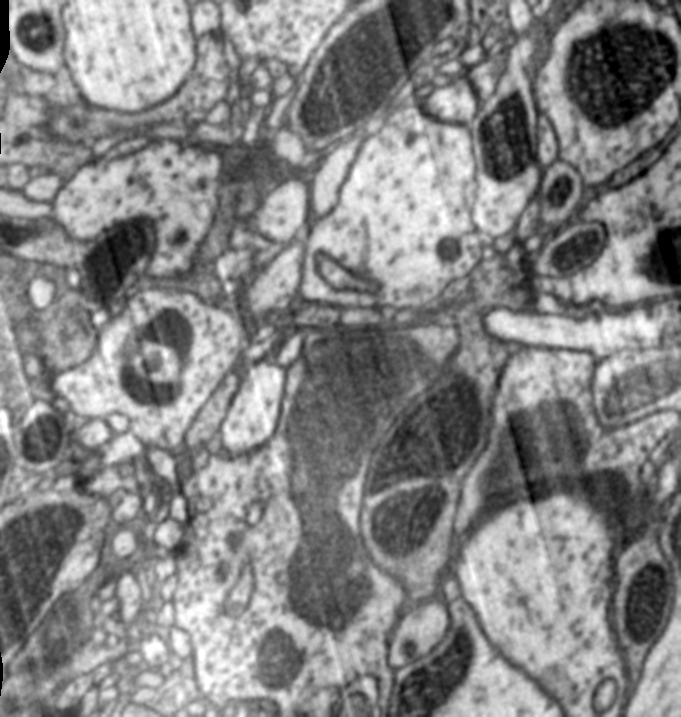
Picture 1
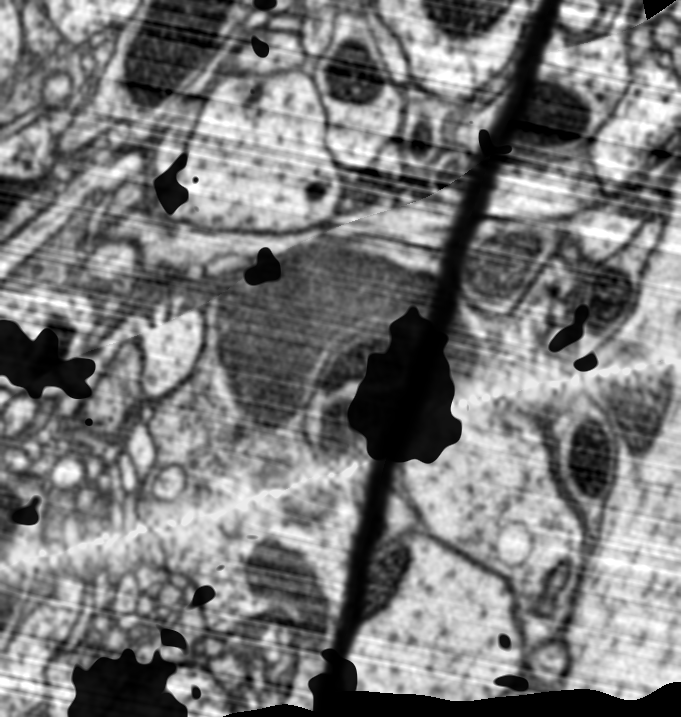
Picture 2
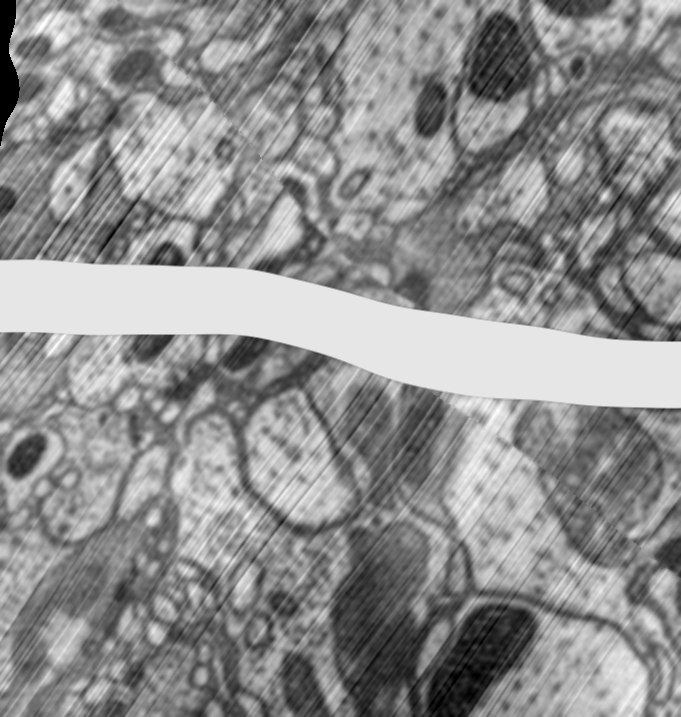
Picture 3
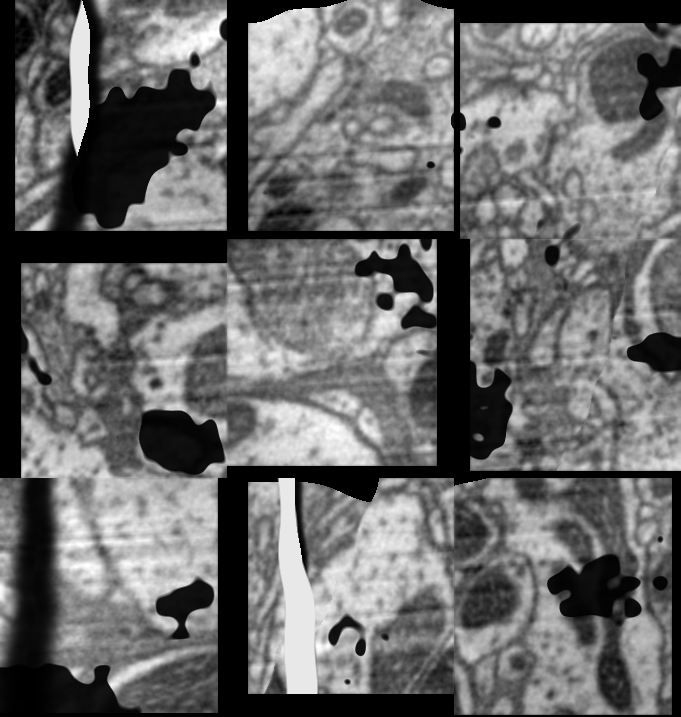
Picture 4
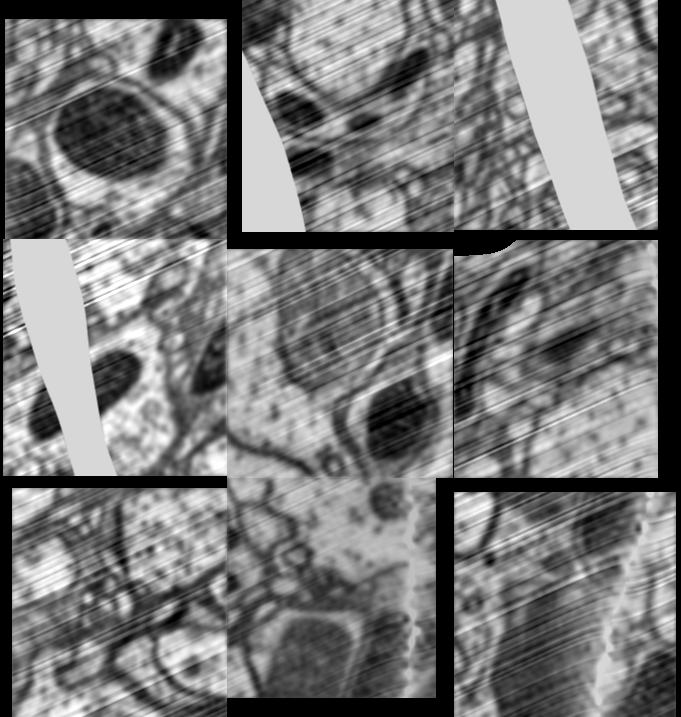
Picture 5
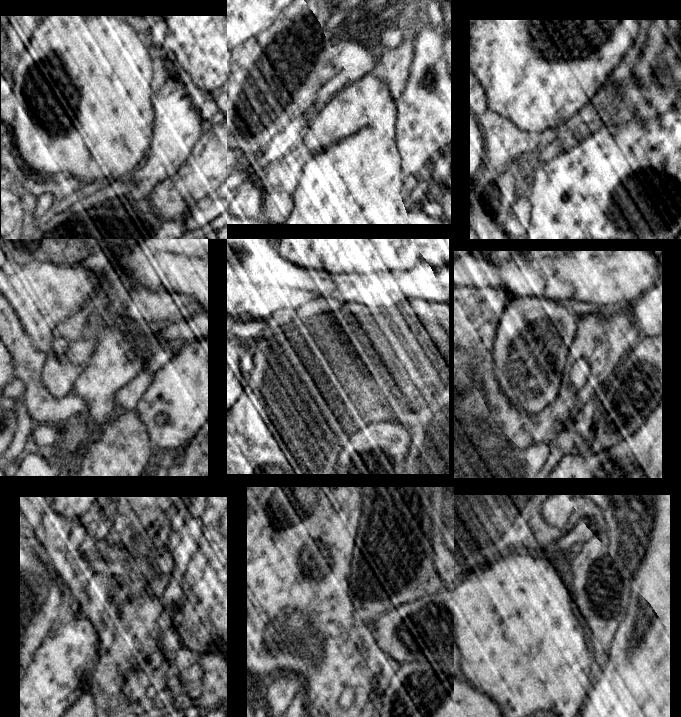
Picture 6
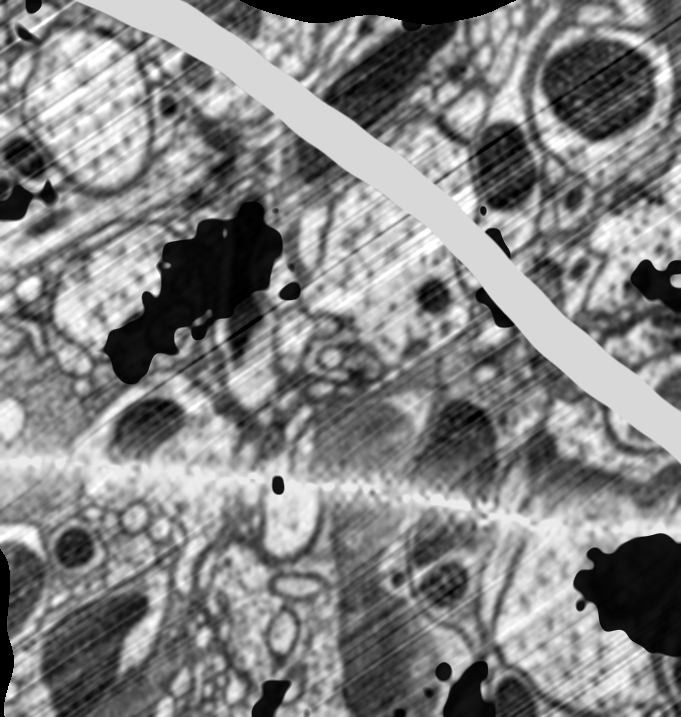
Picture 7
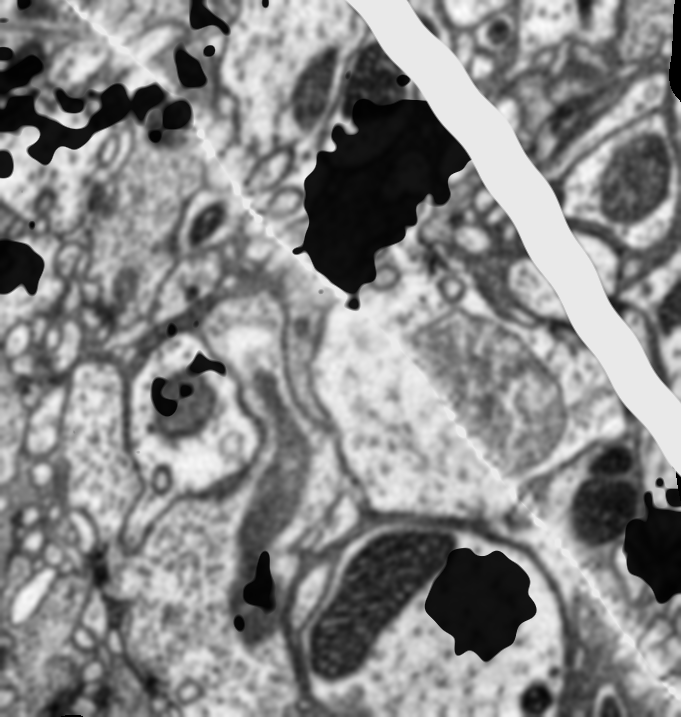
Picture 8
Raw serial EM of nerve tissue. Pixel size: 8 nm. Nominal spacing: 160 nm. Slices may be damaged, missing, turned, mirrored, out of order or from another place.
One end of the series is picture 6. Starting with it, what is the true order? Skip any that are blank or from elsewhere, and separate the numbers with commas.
6, 2, 1, 7, 5, 3, 8, 4

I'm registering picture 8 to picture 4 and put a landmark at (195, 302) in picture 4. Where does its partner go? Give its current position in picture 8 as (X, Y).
(599, 117)

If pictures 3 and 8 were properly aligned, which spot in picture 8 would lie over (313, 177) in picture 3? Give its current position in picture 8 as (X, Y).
(213, 205)

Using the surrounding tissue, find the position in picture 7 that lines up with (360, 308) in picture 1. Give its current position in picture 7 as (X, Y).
(360, 372)

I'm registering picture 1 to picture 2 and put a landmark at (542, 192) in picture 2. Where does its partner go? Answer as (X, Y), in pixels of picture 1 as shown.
(670, 328)

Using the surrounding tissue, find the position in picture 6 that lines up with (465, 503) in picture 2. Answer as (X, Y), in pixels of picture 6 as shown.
(491, 626)

